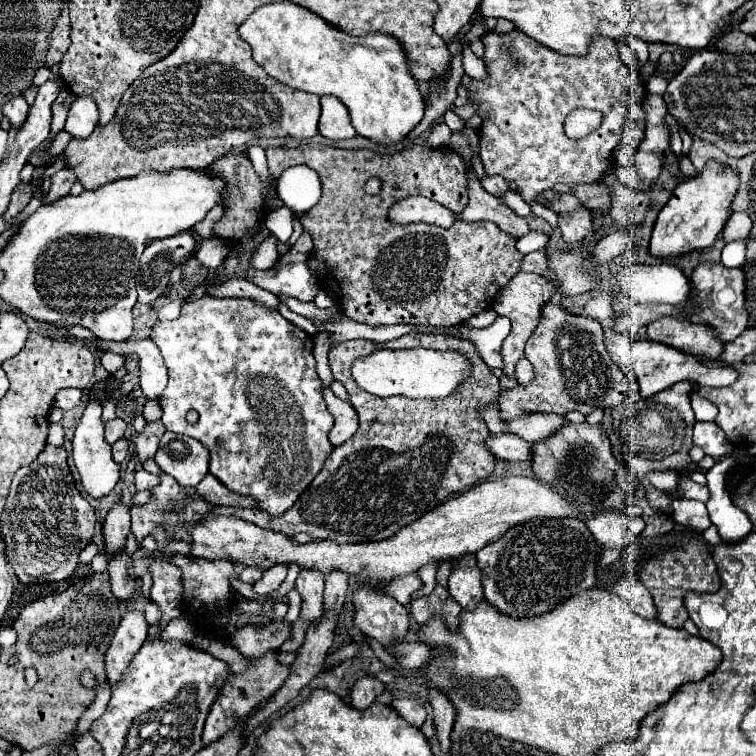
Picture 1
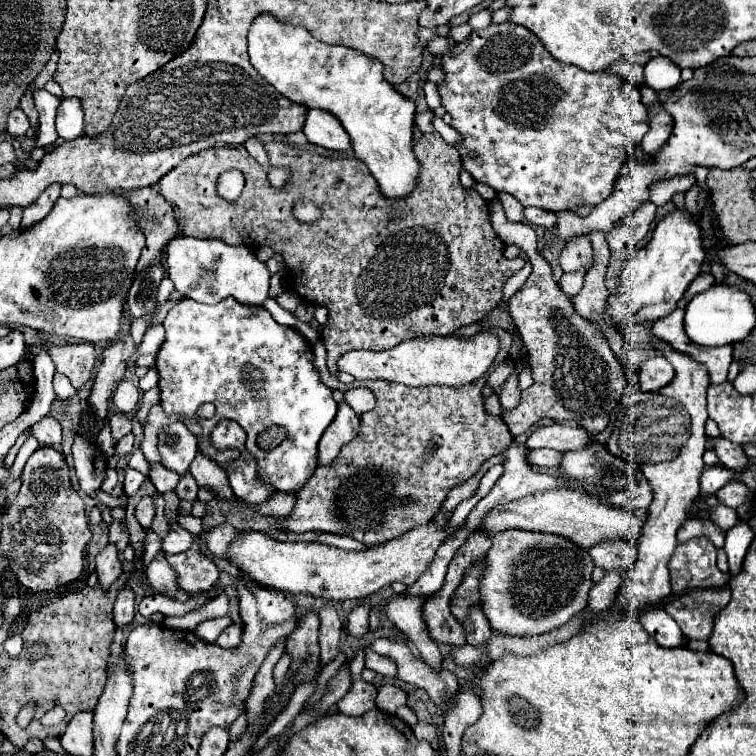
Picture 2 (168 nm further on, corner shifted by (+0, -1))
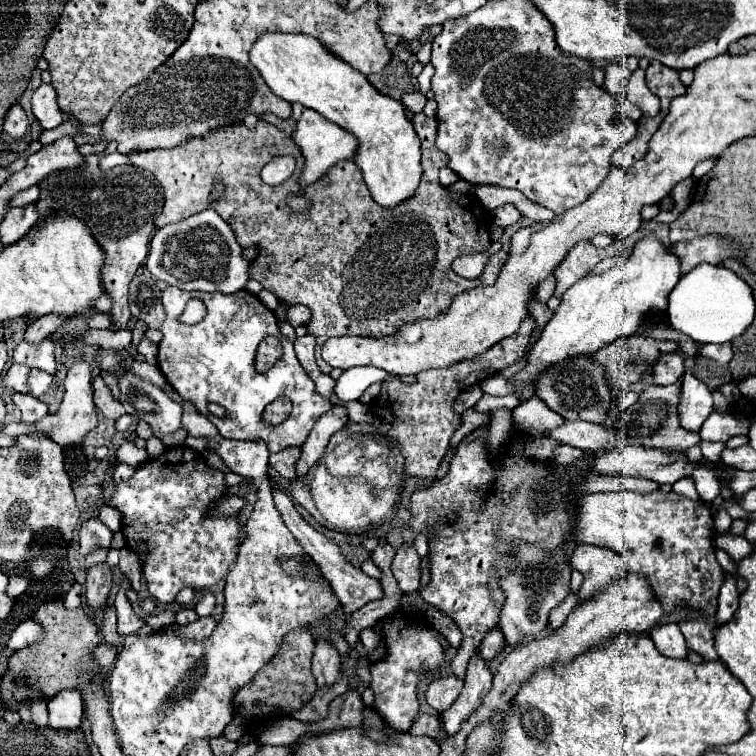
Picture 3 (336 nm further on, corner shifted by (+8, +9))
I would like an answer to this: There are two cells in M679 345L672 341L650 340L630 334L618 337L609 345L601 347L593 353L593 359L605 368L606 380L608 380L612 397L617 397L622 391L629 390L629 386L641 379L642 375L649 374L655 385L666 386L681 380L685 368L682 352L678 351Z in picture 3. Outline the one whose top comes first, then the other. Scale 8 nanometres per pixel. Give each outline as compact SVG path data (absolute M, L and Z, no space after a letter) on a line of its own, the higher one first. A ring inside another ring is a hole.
M630 334L618 337L609 345L601 347L596 353L593 353L593 359L605 368L606 380L608 380L612 397L617 397L622 391L629 390L629 386L641 379L642 375L649 374L653 365L660 356L666 352L677 352L679 345L672 341L650 340Z
M666 352L653 365L650 375L655 385L666 386L681 380L685 368L682 352Z

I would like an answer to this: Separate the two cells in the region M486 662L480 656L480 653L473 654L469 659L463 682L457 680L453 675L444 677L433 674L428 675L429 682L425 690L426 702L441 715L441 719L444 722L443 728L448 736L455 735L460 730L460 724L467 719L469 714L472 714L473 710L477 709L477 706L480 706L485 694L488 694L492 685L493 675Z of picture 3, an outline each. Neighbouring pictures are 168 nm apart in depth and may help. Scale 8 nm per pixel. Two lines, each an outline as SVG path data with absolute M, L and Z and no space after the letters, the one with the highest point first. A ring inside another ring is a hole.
M476 652L469 659L463 689L459 697L446 711L441 714L443 728L448 736L455 735L462 724L473 710L480 706L485 694L491 688L493 675L490 672L487 661Z
M430 674L428 679L428 686L425 690L426 702L441 715L454 704L463 689L464 683L457 680L453 675L442 677Z

